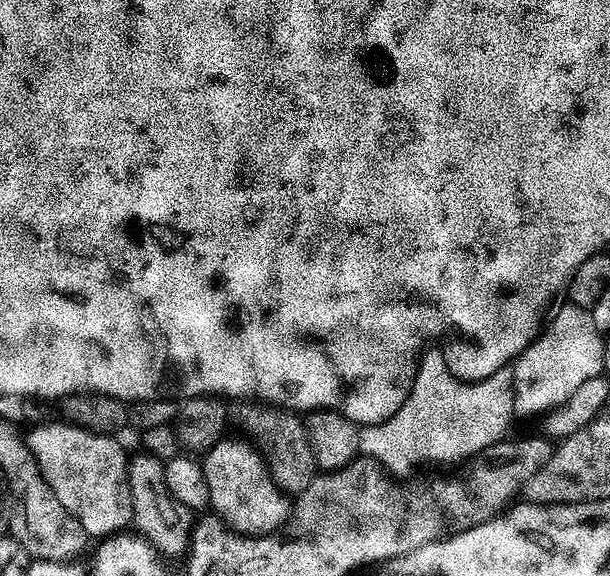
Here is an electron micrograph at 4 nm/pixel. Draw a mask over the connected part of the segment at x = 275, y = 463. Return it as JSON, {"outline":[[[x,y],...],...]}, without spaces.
{"outline":[[[233,401],[228,404],[228,418],[233,427],[242,427],[246,431],[244,434],[252,440],[269,466],[270,477],[286,496],[299,496],[303,489],[307,489],[307,485],[311,485],[319,468],[311,453],[311,445],[307,441],[305,425],[300,414],[260,401]]]}

